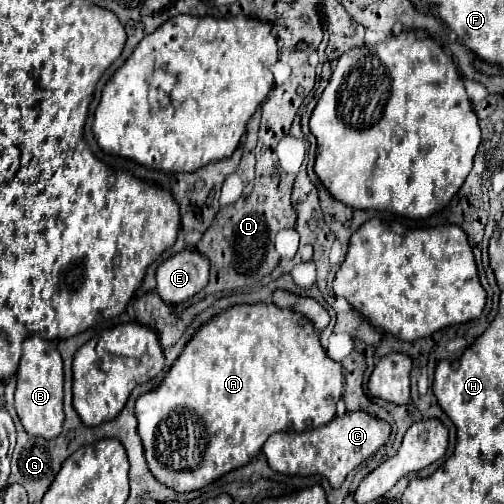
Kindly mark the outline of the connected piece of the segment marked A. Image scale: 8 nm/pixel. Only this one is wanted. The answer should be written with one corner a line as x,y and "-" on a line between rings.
273,303
235,305
207,321
193,335
157,389
139,395
135,417
153,477
177,493
187,493
247,465
261,453
267,437
277,431
309,431
329,423
341,395
341,365
327,357
311,321

